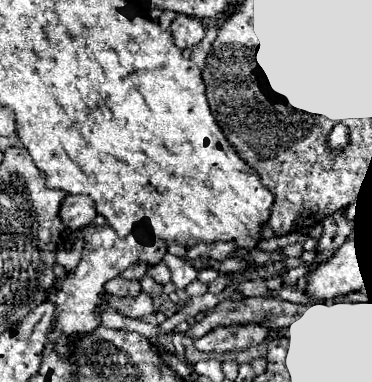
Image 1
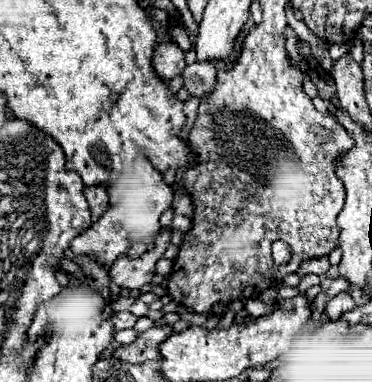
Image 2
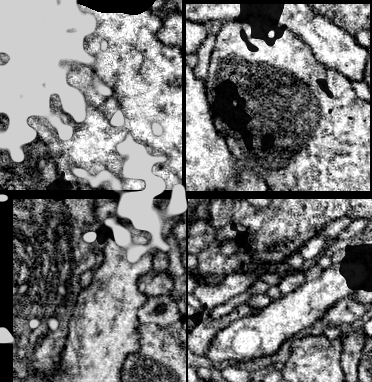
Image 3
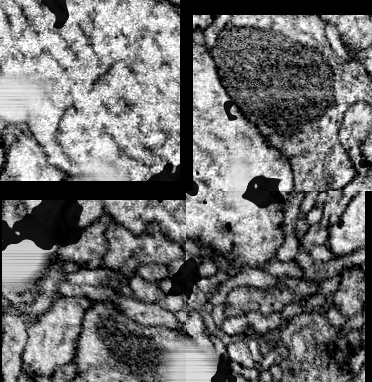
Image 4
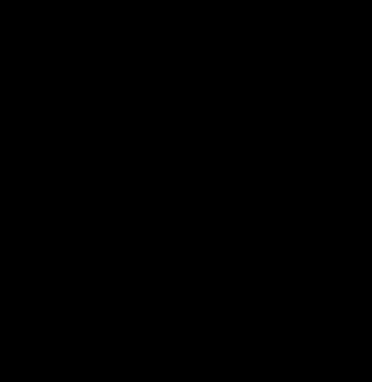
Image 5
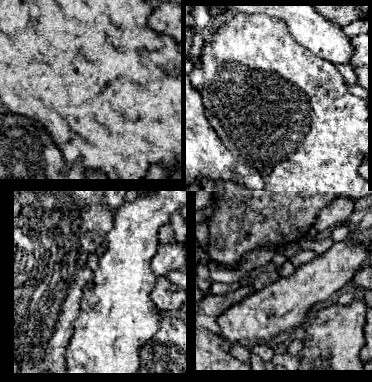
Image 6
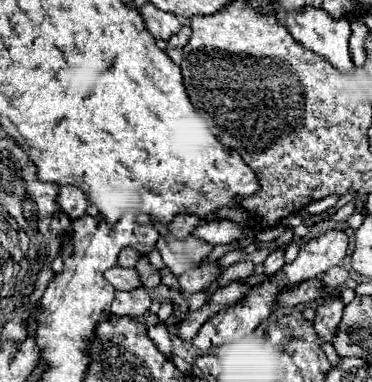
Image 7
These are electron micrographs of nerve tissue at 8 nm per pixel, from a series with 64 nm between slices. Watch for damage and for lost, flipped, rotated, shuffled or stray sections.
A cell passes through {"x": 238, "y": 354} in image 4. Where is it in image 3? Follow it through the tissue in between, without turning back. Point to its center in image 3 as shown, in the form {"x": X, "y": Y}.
{"x": 237, "y": 377}

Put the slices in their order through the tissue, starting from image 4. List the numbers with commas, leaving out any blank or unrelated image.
4, 1, 7, 3, 6, 2

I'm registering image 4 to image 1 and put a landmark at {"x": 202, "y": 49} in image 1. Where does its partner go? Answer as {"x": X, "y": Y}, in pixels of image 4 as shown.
{"x": 212, "y": 38}

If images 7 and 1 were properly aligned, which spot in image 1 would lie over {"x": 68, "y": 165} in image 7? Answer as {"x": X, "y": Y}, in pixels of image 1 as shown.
{"x": 83, "y": 172}

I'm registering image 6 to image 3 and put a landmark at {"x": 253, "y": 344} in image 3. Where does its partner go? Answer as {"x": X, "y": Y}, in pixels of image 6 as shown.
{"x": 270, "y": 316}

